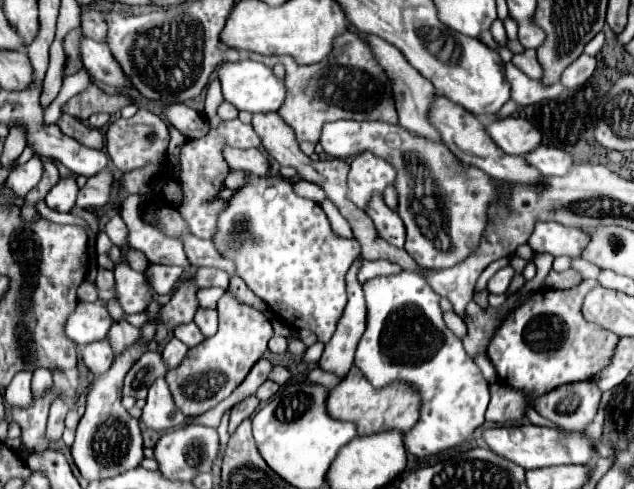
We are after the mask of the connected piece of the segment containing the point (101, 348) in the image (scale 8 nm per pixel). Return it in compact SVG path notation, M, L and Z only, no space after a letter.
M97 340L97 342L87 344L87 346L83 348L83 354L81 354L81 356L83 356L85 366L87 366L95 376L99 376L99 374L103 374L105 370L109 370L111 364L113 364L113 358L115 358L109 340Z

